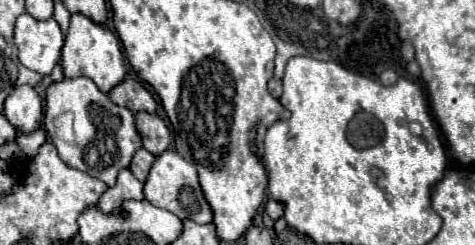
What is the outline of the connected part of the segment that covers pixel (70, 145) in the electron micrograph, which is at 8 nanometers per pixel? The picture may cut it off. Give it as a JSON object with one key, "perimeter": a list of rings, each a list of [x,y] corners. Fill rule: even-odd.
{"perimeter":[[[88,77],[78,79],[64,79],[60,83],[52,83],[46,91],[46,117],[44,129],[50,141],[56,145],[60,157],[70,165],[76,167],[92,177],[102,179],[108,187],[116,183],[118,171],[128,169],[136,149],[142,147],[140,133],[134,123],[134,113],[130,109],[118,107],[104,95],[96,83]],[[64,119],[70,119],[72,135],[64,137],[60,133],[60,125]],[[100,127],[100,135],[98,135]]]}

